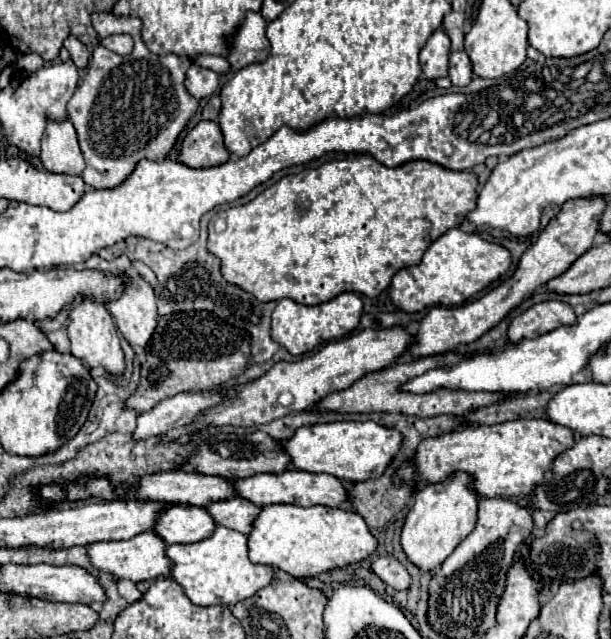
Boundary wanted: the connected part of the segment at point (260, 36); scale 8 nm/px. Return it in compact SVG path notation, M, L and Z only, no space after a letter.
M248 12L246 20L232 38L232 52L228 62L234 70L240 70L252 62L262 62L268 52L270 42L266 38L266 20L258 12Z

